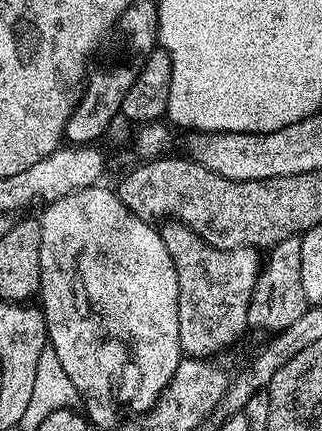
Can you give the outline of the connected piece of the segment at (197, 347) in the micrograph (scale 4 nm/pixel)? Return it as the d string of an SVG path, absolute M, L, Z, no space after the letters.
M167 221L160 230L164 248L176 264L178 277L178 319L183 355L213 359L248 330L248 308L260 269L260 254L255 247L231 250L212 248L184 223Z

